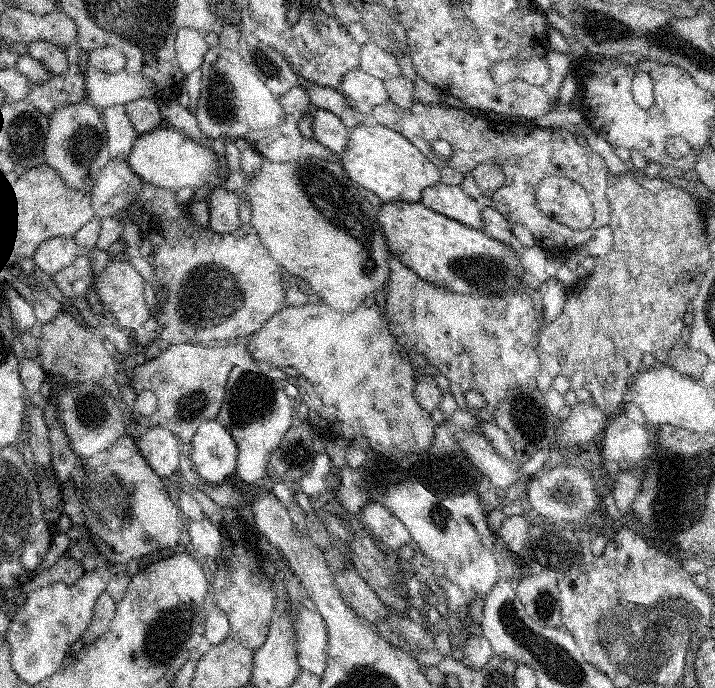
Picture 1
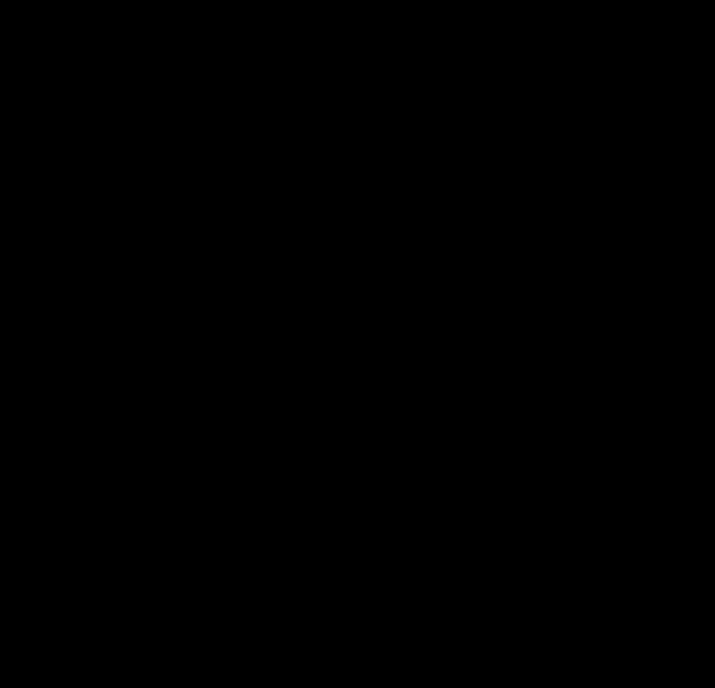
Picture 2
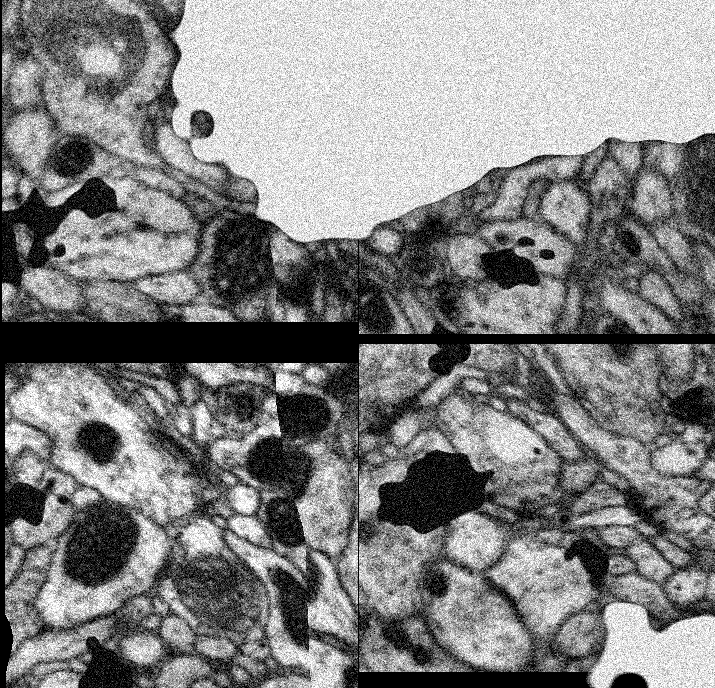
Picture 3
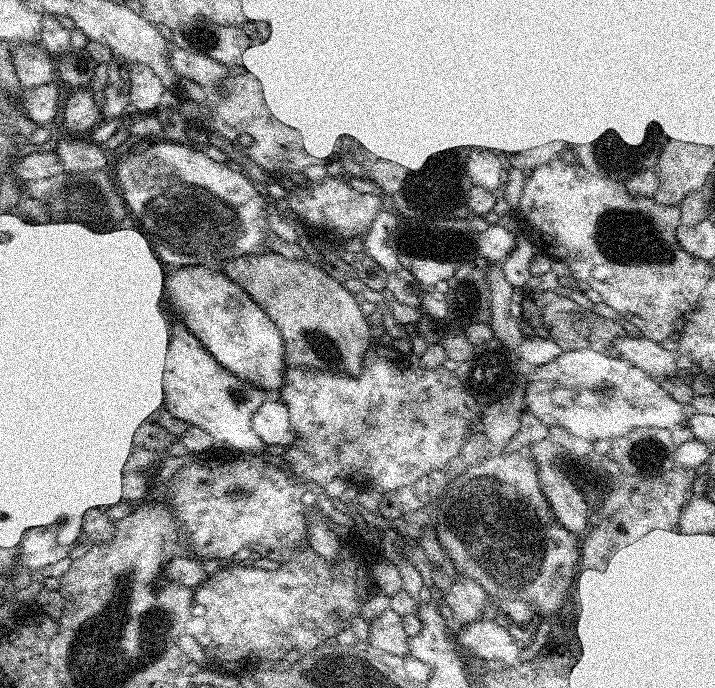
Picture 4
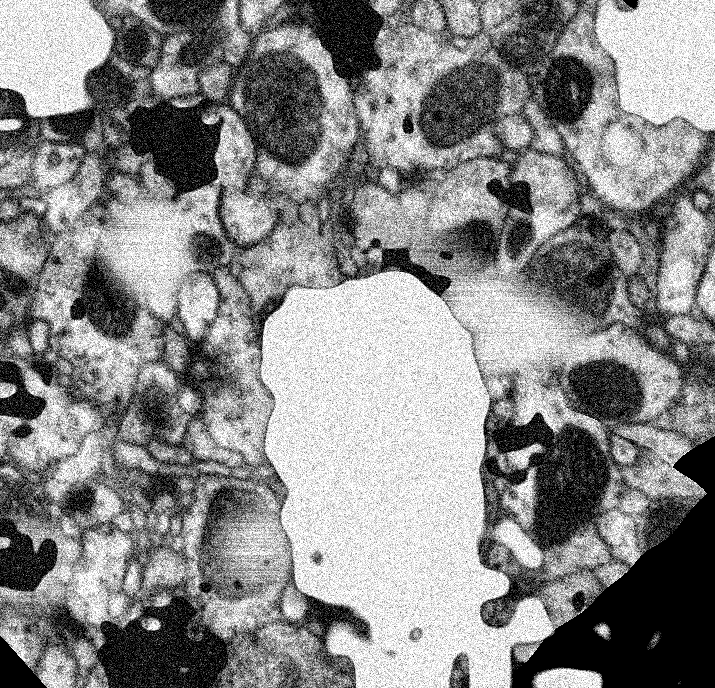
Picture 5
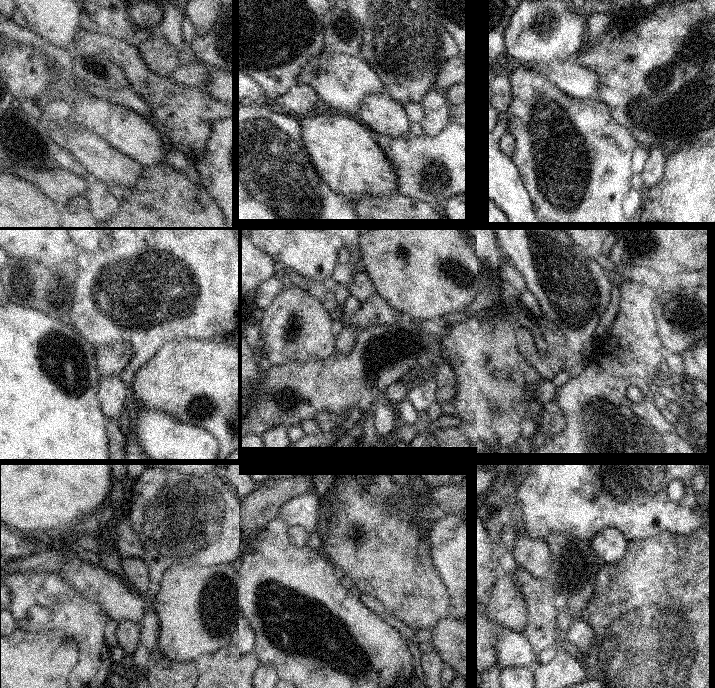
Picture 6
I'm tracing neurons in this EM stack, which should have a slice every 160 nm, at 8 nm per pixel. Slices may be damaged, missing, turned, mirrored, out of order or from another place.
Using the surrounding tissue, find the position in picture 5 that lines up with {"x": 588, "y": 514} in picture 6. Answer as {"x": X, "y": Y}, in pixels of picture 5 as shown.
{"x": 287, "y": 576}

